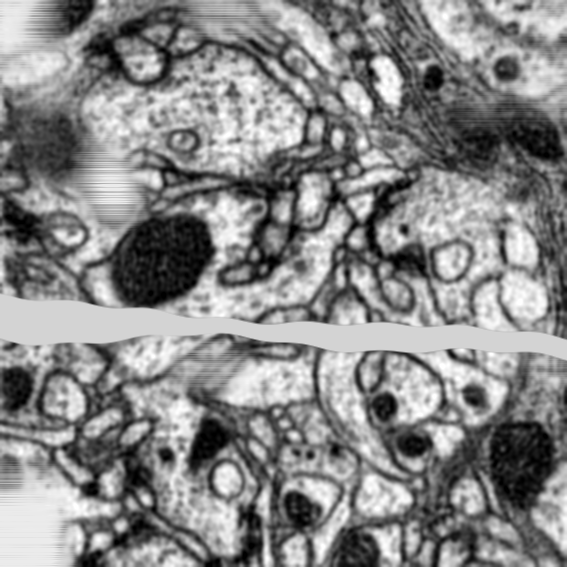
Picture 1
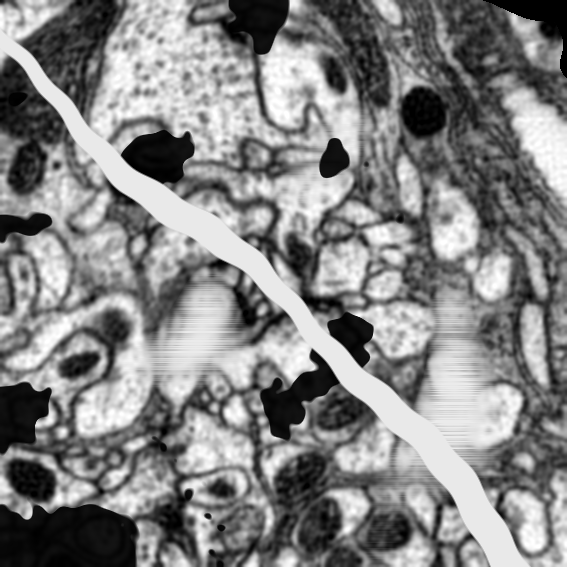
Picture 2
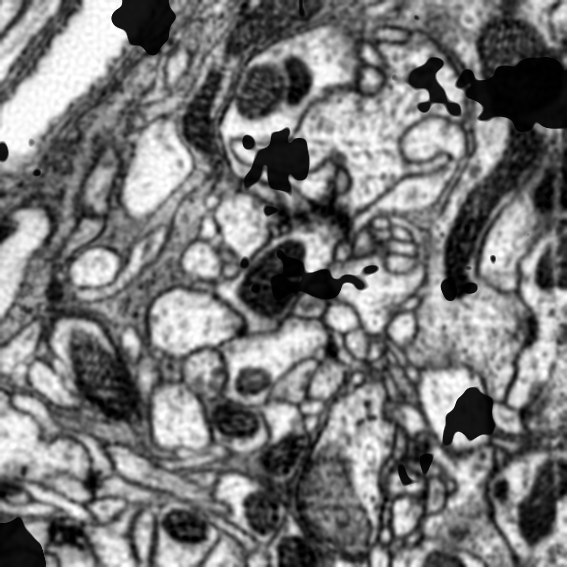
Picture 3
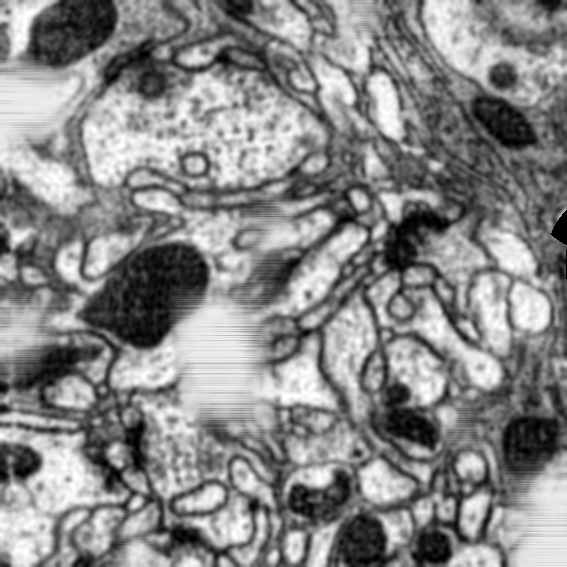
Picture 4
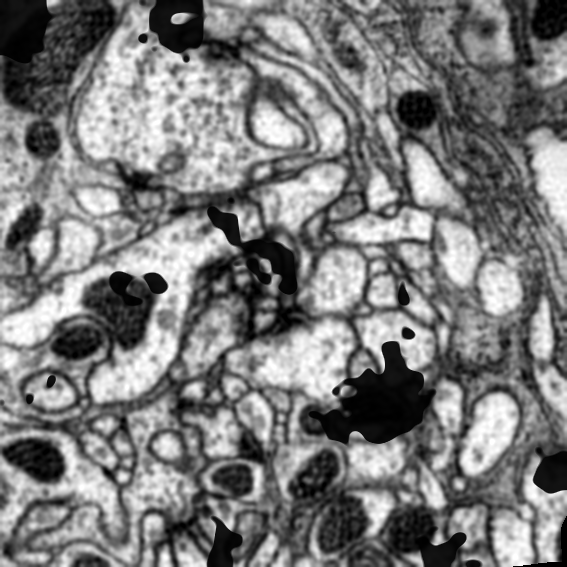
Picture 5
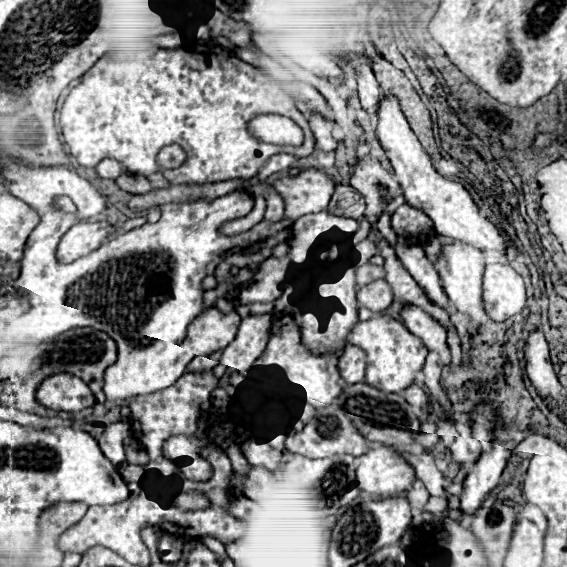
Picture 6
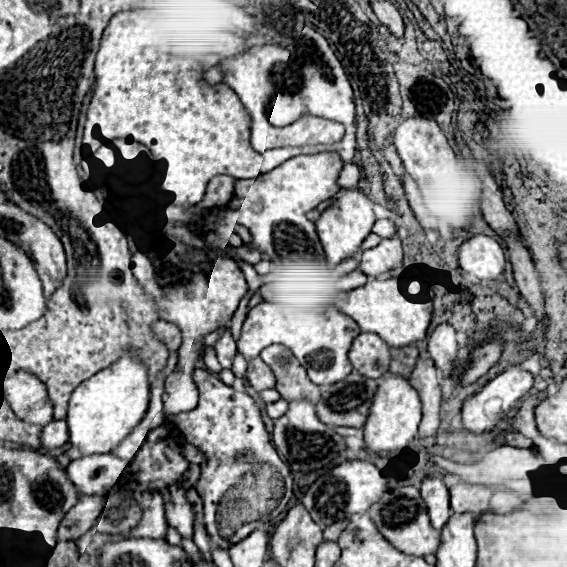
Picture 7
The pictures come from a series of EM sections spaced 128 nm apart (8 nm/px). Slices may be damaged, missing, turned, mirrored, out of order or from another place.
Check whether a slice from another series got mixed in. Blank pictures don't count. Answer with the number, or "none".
none

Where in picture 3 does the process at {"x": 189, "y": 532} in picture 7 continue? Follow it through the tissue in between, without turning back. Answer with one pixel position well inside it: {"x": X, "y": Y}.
{"x": 404, "y": 515}

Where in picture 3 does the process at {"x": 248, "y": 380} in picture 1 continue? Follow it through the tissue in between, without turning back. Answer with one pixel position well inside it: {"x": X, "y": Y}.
{"x": 254, "y": 363}

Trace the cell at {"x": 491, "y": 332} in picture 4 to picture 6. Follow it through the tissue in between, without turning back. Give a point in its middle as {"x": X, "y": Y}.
{"x": 462, "y": 268}

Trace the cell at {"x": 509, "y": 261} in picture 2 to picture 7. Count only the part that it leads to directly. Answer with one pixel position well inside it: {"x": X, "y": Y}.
{"x": 481, "y": 256}

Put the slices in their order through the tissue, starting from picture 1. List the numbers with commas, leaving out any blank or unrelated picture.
1, 4, 6, 5, 2, 7, 3

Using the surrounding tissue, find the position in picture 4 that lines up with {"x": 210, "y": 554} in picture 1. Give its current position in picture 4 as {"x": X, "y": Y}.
{"x": 221, "y": 550}

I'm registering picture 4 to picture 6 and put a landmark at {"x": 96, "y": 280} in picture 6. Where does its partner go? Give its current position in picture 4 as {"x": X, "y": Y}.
{"x": 116, "y": 289}

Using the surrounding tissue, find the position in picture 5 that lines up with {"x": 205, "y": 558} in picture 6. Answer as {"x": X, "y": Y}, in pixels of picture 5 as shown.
{"x": 195, "y": 555}

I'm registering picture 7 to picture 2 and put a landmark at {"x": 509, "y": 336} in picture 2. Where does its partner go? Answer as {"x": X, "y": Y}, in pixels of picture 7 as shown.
{"x": 517, "y": 324}

